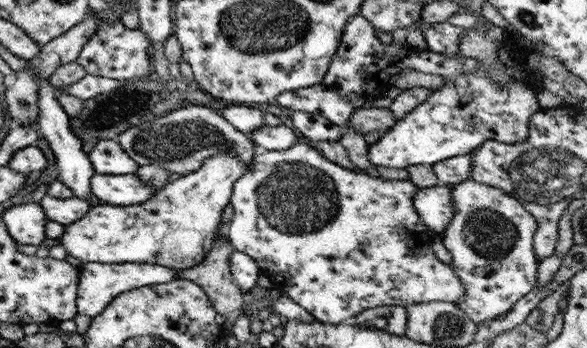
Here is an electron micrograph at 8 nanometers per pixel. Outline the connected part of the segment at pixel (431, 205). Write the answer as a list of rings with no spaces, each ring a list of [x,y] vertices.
[[[448,185],[417,188],[412,204],[422,224],[435,234],[442,231],[454,214]]]

